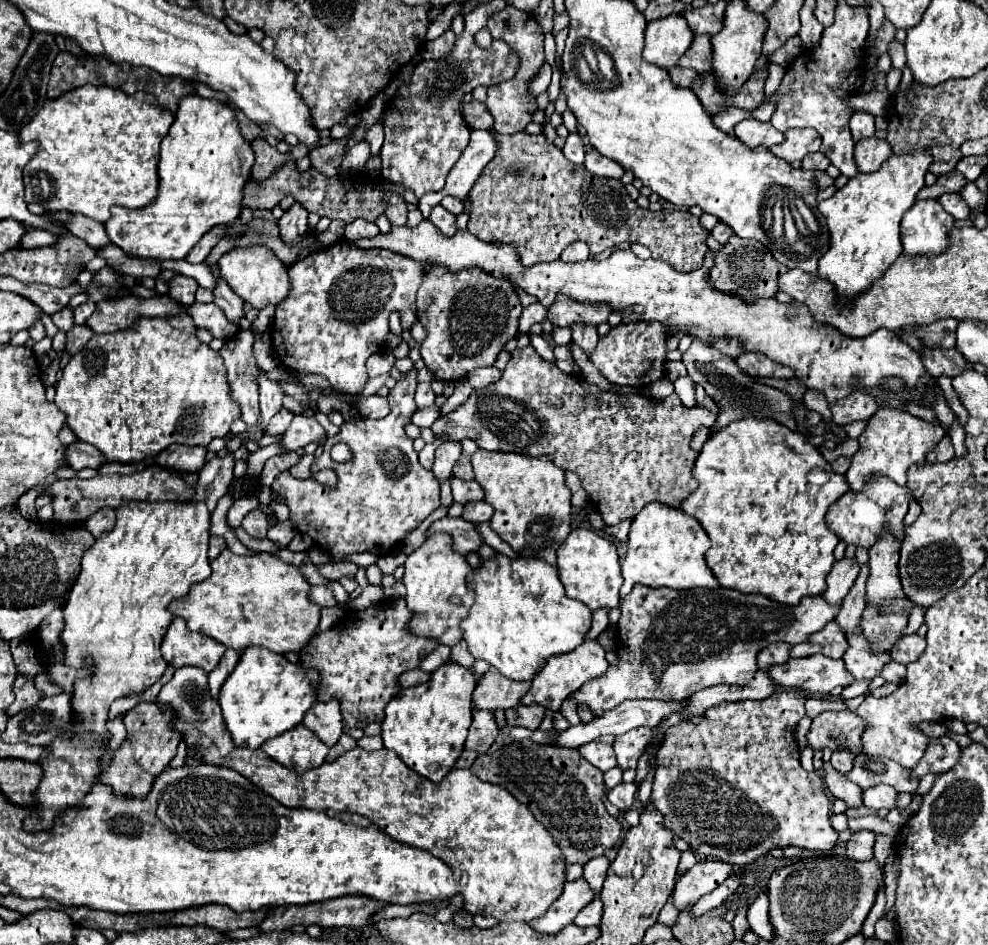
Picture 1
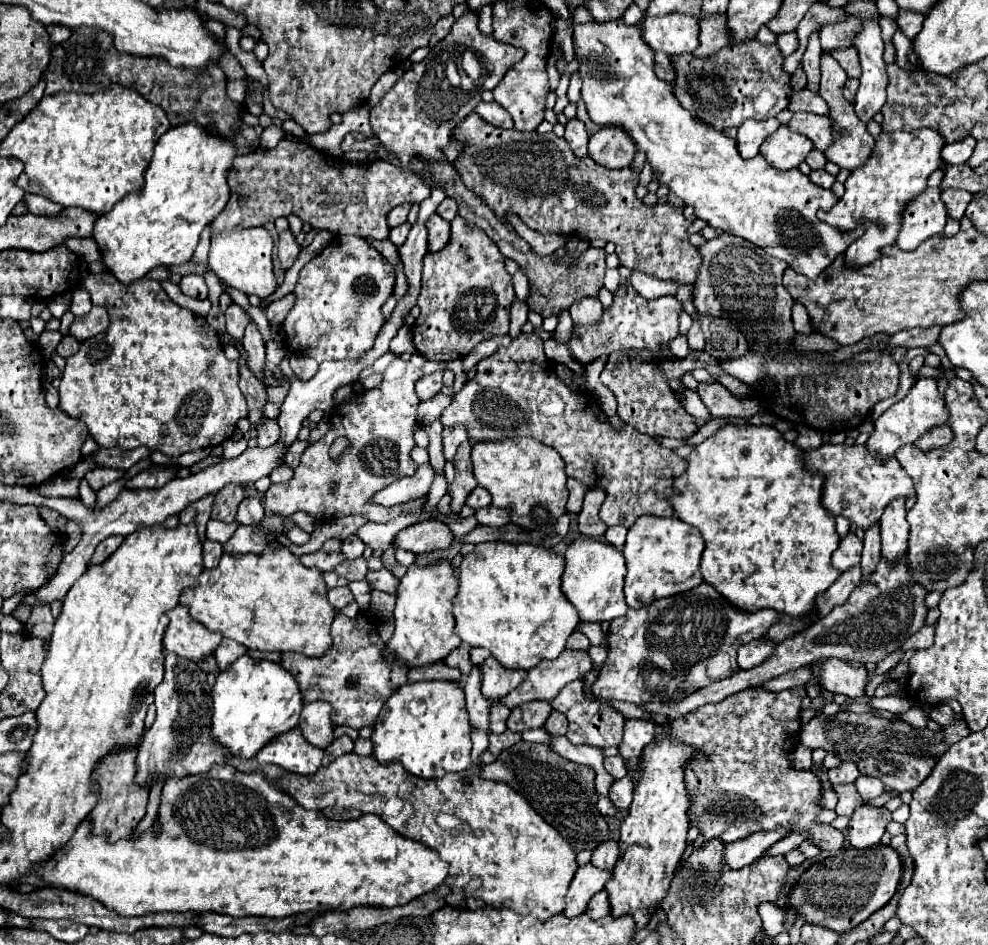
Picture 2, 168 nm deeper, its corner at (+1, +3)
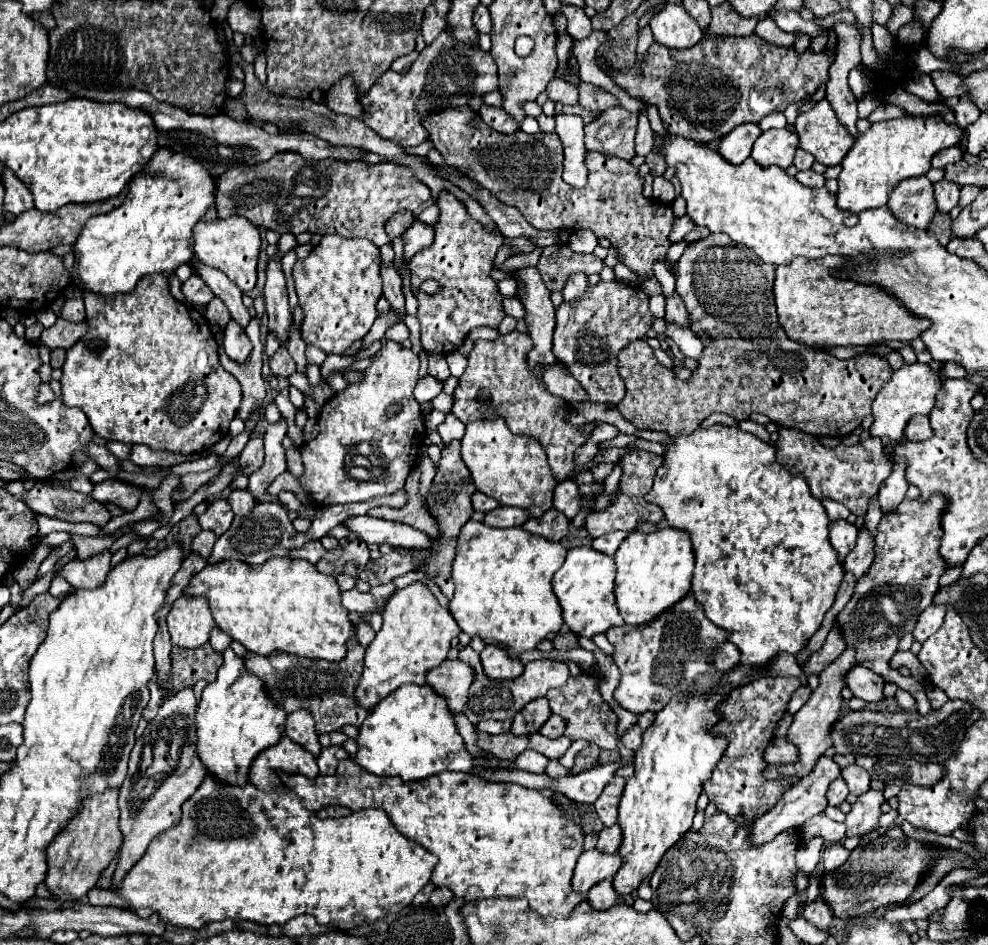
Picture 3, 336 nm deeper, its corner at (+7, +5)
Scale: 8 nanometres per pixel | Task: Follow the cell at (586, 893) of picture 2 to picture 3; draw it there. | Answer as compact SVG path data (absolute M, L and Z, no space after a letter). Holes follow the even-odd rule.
M597 848L587 850L579 856L579 862L575 866L573 876L573 890L587 894L591 886L595 886L603 878L611 878L617 874L617 870L623 866L625 858L621 854L605 854Z

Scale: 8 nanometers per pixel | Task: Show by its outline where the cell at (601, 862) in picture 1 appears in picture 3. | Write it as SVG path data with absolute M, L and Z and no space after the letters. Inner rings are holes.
M619 824L609 826L609 828L603 828L603 830L599 832L597 850L599 850L599 852L607 852L607 854L613 854L613 852L621 846L621 840L623 840L623 832L621 832Z

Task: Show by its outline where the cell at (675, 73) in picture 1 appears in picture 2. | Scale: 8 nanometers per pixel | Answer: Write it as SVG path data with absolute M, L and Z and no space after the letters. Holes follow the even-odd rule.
M655 54L655 70L661 78L673 82L677 78L677 72L675 72L675 66L673 66L673 60L671 56L667 54Z

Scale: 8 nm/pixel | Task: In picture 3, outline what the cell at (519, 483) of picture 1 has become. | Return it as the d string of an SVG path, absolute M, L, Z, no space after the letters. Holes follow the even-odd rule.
M503 418L469 422L467 434L461 440L461 458L471 470L477 490L493 496L501 504L527 508L533 518L543 516L553 506L551 496L557 480L541 444L533 436L513 434Z

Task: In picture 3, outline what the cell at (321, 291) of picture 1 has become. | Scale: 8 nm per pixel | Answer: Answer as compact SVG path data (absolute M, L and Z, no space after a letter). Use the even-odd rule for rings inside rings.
M323 236L305 260L297 260L293 266L293 280L299 298L299 306L305 310L303 340L321 348L325 354L343 354L355 340L361 340L373 326L377 314L377 300L381 298L381 258L379 248L365 238L343 240L339 236Z

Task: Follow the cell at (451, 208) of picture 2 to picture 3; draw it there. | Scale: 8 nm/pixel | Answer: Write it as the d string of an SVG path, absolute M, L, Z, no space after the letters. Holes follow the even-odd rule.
M433 204L433 206L429 206L429 208L425 208L423 212L419 212L417 214L417 220L419 222L425 222L425 224L435 224L437 222L437 218L439 218L439 208Z

